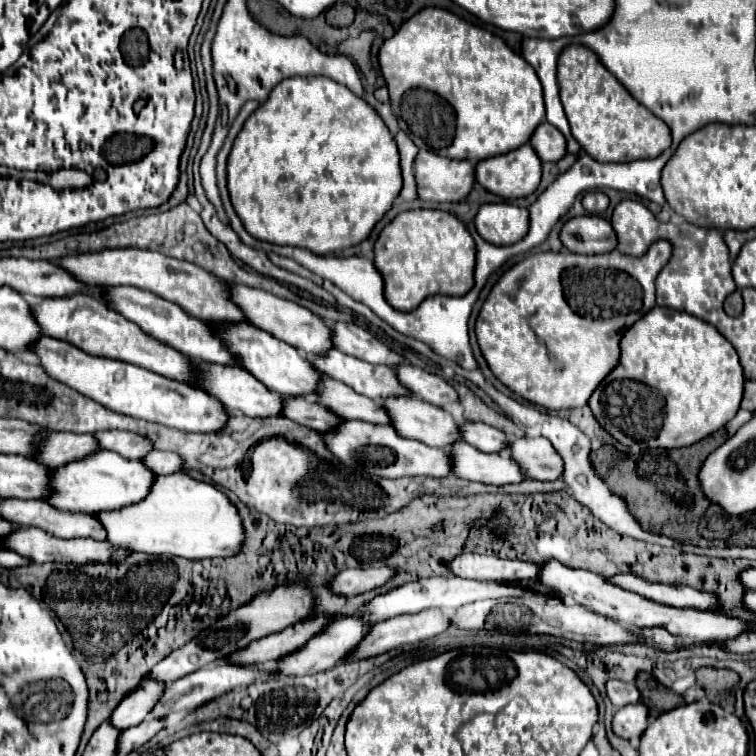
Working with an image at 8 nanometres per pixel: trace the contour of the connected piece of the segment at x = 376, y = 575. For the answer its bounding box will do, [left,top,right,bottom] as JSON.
[331,567,397,597]

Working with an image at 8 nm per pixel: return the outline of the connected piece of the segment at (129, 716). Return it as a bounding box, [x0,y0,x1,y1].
[111,679,167,731]

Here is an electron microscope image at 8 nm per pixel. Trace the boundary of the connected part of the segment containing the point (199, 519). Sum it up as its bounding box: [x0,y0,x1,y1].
[99,473,243,559]

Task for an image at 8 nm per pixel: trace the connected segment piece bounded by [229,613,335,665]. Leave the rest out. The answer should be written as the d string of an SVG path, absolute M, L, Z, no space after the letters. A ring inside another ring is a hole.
M329 613L315 615L313 619L307 619L307 623L303 621L303 623L297 623L295 627L283 629L281 633L253 641L247 649L237 651L229 659L241 665L259 665L267 661L279 661L283 655L289 655L291 651L303 647L303 643L307 643L311 635L321 631L321 627L327 627L331 619L335 619L335 615L329 615Z

